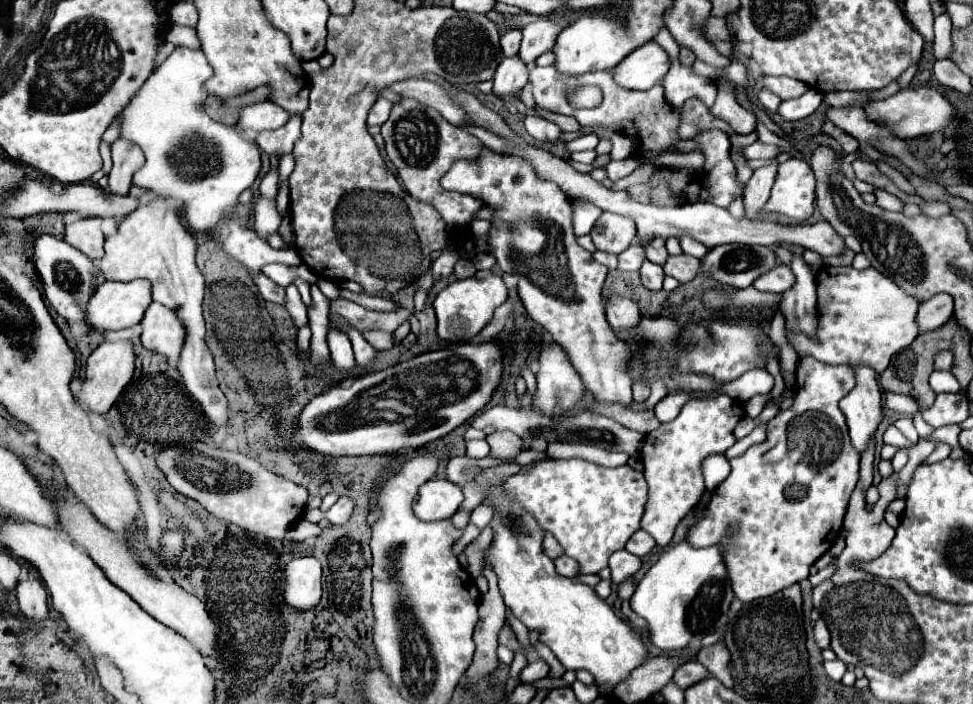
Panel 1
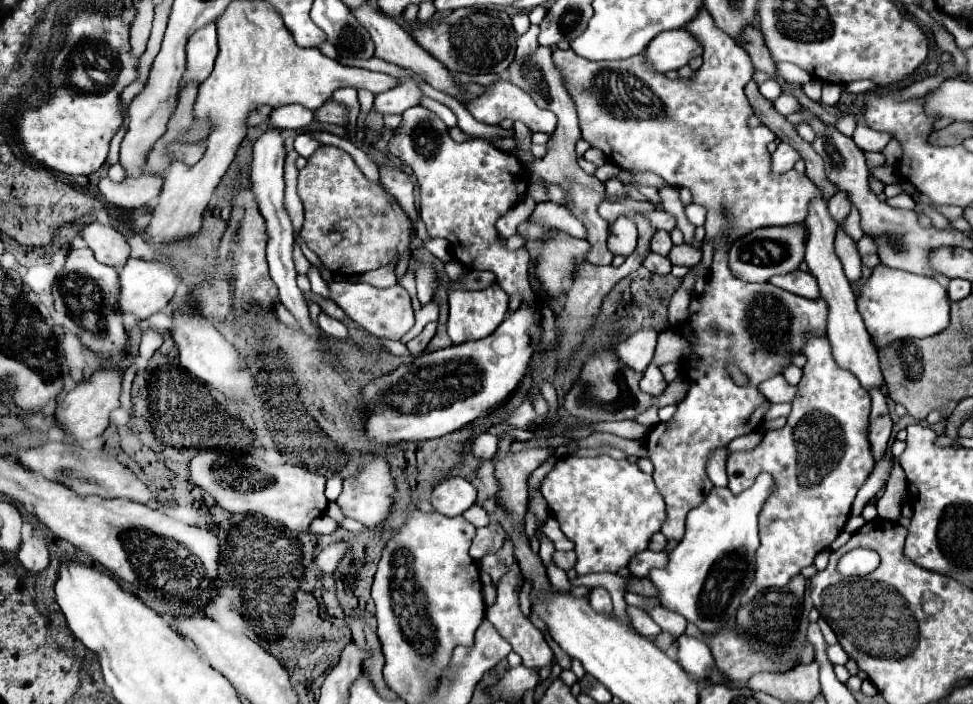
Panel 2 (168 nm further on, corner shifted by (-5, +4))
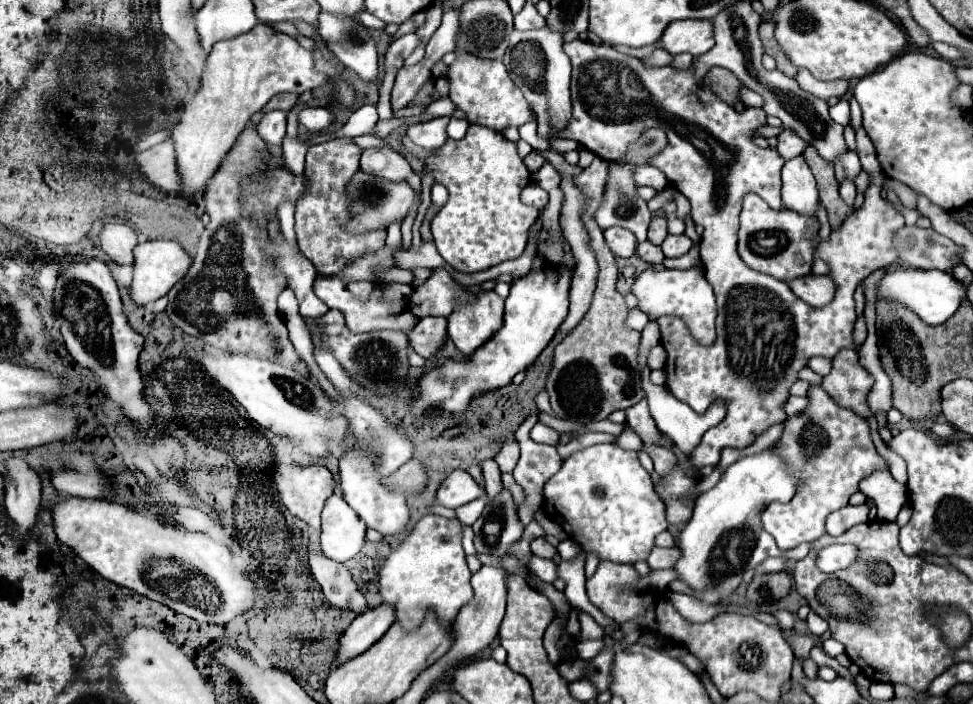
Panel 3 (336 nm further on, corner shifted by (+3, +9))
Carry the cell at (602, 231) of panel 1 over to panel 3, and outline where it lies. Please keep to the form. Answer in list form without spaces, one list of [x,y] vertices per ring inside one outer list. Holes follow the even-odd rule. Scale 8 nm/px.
[[[607,228],[603,232],[603,236],[605,236],[605,242],[607,242],[607,246],[611,248],[611,252],[615,256],[627,258],[627,256],[633,256],[635,254],[635,236],[629,230]]]

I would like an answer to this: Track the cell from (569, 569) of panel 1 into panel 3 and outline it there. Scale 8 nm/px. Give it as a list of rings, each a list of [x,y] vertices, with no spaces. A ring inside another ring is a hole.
[[[545,538],[533,540],[533,542],[531,542],[531,550],[533,550],[533,554],[539,556],[539,558],[553,558],[553,556],[557,554],[557,548],[551,546]]]

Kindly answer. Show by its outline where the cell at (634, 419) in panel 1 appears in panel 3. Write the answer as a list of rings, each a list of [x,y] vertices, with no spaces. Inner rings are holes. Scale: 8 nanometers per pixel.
[[[599,156],[593,160],[589,168],[585,168],[575,182],[585,188],[587,208],[583,212],[583,222],[591,236],[591,246],[597,252],[599,260],[599,282],[593,296],[593,304],[585,314],[585,320],[565,336],[565,340],[555,348],[553,368],[547,380],[547,392],[551,398],[551,408],[557,416],[575,420],[579,424],[605,420],[615,410],[627,410],[629,406],[637,404],[643,396],[641,390],[641,370],[637,364],[637,346],[641,334],[637,330],[627,328],[629,308],[625,298],[615,290],[617,280],[617,266],[615,256],[607,248],[603,240],[603,230],[597,228],[597,220],[593,220],[597,208],[601,206],[601,196],[605,194],[605,180],[607,180],[609,162],[601,160]]]

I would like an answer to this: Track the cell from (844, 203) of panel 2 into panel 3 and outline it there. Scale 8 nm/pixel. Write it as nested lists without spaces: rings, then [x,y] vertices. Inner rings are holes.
[[[847,150],[837,162],[835,162],[835,176],[837,176],[837,182],[843,182],[843,180],[855,180],[857,174],[861,172],[861,164],[859,164],[859,156],[851,150]]]

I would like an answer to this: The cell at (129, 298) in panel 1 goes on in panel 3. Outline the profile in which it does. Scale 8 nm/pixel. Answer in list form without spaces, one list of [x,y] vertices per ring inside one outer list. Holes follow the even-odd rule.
[[[149,240],[137,244],[133,256],[135,264],[133,264],[133,282],[129,286],[129,294],[137,306],[147,306],[165,296],[185,276],[187,268],[191,266],[191,256],[181,248],[179,242],[173,240]]]

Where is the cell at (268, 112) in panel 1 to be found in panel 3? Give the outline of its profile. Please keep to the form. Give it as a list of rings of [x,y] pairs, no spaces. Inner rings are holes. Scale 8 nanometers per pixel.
[[[305,106],[303,110],[299,110],[297,120],[309,130],[309,132],[321,132],[323,128],[327,128],[333,122],[333,114],[327,112],[321,106]]]

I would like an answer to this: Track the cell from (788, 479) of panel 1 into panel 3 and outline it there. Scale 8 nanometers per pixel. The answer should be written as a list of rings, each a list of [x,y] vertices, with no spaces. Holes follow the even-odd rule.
[[[811,384],[807,398],[809,398],[809,406],[803,412],[799,412],[797,416],[789,416],[783,422],[783,434],[775,442],[777,454],[785,460],[789,472],[799,480],[797,492],[791,498],[791,502],[787,502],[787,504],[773,502],[761,514],[763,528],[775,538],[775,542],[781,550],[793,550],[803,542],[815,542],[817,538],[821,538],[825,534],[825,518],[831,512],[841,510],[843,506],[849,504],[849,496],[859,490],[859,480],[869,476],[873,470],[879,470],[879,468],[887,470],[887,462],[877,454],[877,450],[873,446],[871,428],[869,428],[869,422],[865,418],[857,416],[849,408],[839,406],[825,392],[825,388],[821,384]]]

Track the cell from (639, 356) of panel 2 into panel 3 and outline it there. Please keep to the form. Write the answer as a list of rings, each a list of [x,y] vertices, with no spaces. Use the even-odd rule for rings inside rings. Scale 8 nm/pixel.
[[[633,308],[633,312],[630,312],[626,324],[631,329],[642,332],[645,326],[647,326],[647,322],[649,322],[649,318],[645,316],[645,312],[641,312],[639,308]]]

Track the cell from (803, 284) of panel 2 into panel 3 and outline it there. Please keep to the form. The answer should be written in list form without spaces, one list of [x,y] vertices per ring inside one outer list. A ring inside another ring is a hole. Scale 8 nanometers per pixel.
[[[809,274],[809,276],[797,278],[797,280],[787,280],[787,284],[795,296],[799,296],[803,302],[807,302],[815,308],[829,304],[833,298],[833,292],[835,292],[835,284],[831,282],[829,276]]]

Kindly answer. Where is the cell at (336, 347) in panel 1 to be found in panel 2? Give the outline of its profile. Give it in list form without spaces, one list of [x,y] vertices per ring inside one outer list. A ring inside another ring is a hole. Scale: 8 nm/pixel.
[[[321,313],[319,319],[317,319],[319,327],[323,333],[327,333],[329,337],[335,337],[335,339],[347,339],[345,337],[345,325],[333,317],[329,317],[327,313]]]

